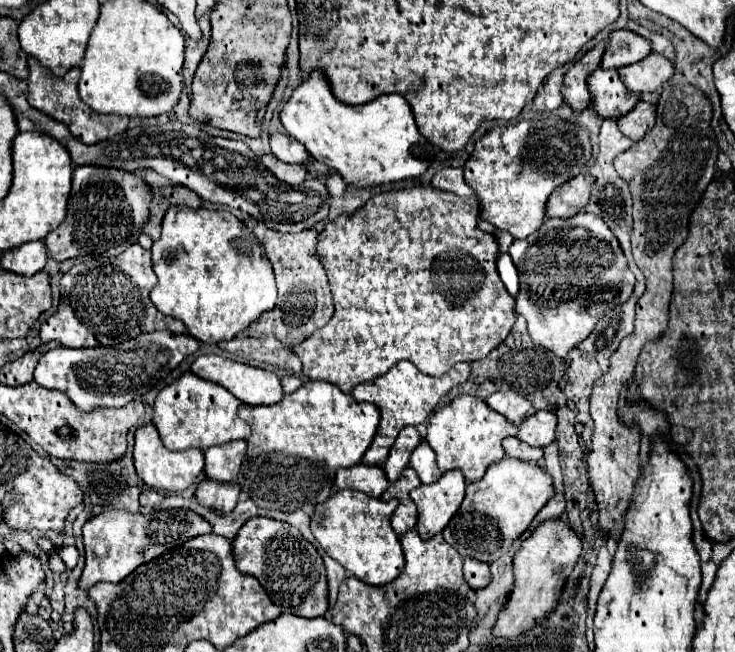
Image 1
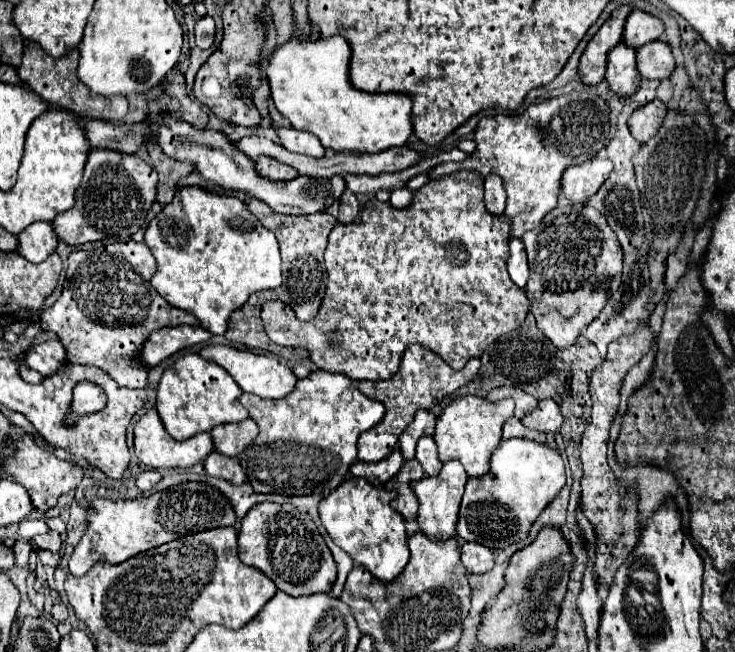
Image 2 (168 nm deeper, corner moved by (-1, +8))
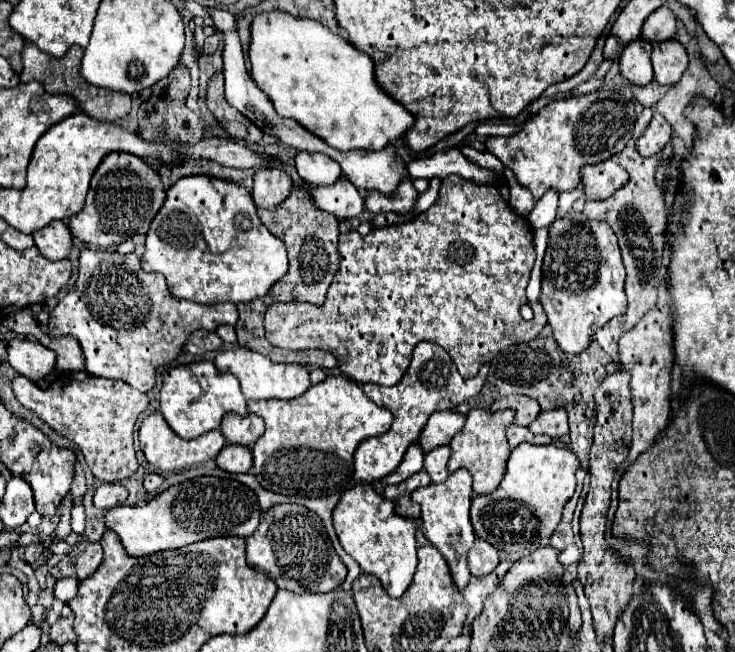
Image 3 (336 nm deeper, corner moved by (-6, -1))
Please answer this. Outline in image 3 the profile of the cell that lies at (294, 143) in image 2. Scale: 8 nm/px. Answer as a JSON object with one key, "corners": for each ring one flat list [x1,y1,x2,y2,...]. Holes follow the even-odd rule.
{"corners":[[298,151,296,153,296,169,304,183,310,185,330,185,338,177,342,177,342,169,336,161,332,161,324,153,308,153]]}

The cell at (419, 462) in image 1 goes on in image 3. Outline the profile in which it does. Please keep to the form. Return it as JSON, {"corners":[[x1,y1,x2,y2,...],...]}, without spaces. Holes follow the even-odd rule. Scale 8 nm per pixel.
{"corners":[[446,445,434,447,434,451,424,455,424,469,428,471,432,483,442,483,448,477,448,469,446,469,448,457,450,457,450,447]]}

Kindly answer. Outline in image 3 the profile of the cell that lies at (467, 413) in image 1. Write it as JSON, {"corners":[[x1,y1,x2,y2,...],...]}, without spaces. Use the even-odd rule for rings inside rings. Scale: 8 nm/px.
{"corners":[[470,409,464,427,450,441,452,455,448,461,448,471,454,473,460,467,468,469,474,479,472,489,478,495,494,491,502,479,502,471,506,469,506,459,510,455,510,447,506,441,506,427,512,423,512,419,514,419,514,411,510,409,498,413,492,413,488,409]]}

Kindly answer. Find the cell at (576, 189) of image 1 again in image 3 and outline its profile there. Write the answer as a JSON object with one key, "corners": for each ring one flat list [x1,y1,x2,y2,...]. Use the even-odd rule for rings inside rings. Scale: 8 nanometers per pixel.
{"corners":[[612,159,596,163,594,167,582,167,580,177,582,177,584,195,586,199,592,199,592,201,602,201,610,197,628,179,626,171]]}

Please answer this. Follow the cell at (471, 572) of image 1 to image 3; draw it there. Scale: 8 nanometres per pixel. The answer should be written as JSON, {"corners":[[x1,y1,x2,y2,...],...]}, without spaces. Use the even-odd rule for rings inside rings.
{"corners":[[476,539,472,549,468,551,468,569,474,577,484,577,498,567,498,551,490,547,486,541]]}

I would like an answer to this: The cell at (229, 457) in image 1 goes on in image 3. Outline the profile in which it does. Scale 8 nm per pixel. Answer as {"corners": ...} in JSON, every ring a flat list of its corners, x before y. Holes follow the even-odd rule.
{"corners":[[252,413,248,417,226,415,220,431,226,437,228,445,252,447,256,443,256,439,260,439,260,435,264,431,264,423,258,415,252,415]]}

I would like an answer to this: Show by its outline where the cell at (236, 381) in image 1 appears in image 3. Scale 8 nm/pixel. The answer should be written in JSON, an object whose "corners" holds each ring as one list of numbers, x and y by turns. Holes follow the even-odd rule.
{"corners":[[232,349,232,351,222,351,216,355,214,365,218,371,228,371,236,375,236,379,242,385,242,393,246,399,258,401,258,399,296,399,310,387,310,377,308,371,302,365,296,363,272,363,264,355,256,351,246,351,246,349]]}

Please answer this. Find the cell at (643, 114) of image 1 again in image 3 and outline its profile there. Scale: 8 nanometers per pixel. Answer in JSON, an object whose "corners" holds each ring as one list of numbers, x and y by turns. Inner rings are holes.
{"corners":[[654,113,648,129,636,139,636,149,640,155,646,155,646,157,656,155,670,141,670,135,672,135,670,123,666,123,666,119,662,119,662,115]]}

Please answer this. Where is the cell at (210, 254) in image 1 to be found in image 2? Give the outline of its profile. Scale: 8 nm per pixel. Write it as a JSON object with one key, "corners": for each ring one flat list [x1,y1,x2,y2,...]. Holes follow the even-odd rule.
{"corners":[[183,186,147,226,145,244,157,260,157,272,151,286,175,308,195,314,205,330,223,334,233,310,243,306,253,292,277,288,281,284,281,256,279,244,271,230,267,230,237,196,211,194,199,186]]}

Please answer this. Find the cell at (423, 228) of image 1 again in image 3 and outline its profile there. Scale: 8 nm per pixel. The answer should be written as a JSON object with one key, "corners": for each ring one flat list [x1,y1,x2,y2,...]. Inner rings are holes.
{"corners":[[450,175,446,179,442,179,440,191,438,191,438,199,436,203,426,211,420,213,418,217,414,217,408,223,402,225,384,225,384,227,376,227,372,233,368,233,366,237,362,237,358,231,350,231,340,235,340,243,338,243,338,253,340,253,340,267,334,275,334,281,328,289,326,295,326,303,322,307,310,307,310,303,272,303,266,309,266,339,270,341,270,345,274,347,282,347,282,349,294,349,294,351,302,351,302,349,322,349,332,353,338,359,338,369,342,375,354,379,356,383,364,385,364,383,378,383,382,387,392,387,396,385,412,359,412,351,418,343,422,341,432,341,436,345,440,345,454,361,454,365,458,367,462,377,474,377,478,373,478,369,486,363,492,361,492,357,516,343,522,341,530,341,534,339,542,327,546,325,546,313,542,309,540,303,530,303,532,311,534,311,534,319,532,321,524,321,520,317,520,305,528,303,526,301,526,283,530,279,530,267,534,265,534,245,530,243,530,235,532,235,532,227,530,223,526,223,526,219,522,219,508,203,502,201,500,193,496,187,484,185,484,183,476,183,472,179,462,179,460,175]]}

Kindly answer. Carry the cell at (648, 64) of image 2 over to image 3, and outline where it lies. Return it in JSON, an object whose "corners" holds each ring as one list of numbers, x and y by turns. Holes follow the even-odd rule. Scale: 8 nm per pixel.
{"corners":[[670,39,666,43,656,43,652,49,652,67,654,67,654,81,660,85,674,85,682,77,688,65,686,49]]}

